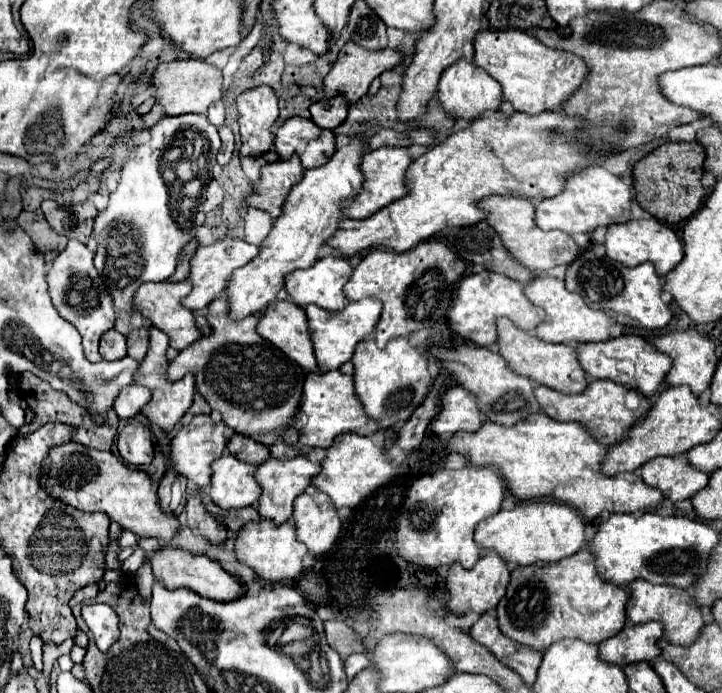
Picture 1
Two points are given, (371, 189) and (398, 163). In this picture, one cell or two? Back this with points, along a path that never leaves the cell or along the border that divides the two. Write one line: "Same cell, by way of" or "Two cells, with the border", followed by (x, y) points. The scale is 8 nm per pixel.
Same cell, by way of (386, 176)

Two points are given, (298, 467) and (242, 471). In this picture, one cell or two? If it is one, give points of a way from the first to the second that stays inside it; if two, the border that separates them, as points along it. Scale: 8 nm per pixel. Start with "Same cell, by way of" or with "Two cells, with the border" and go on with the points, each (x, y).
Two cells, with the border (256, 506), (257, 501), (260, 499), (261, 496), (260, 485), (256, 482), (256, 479), (254, 478), (257, 466)

